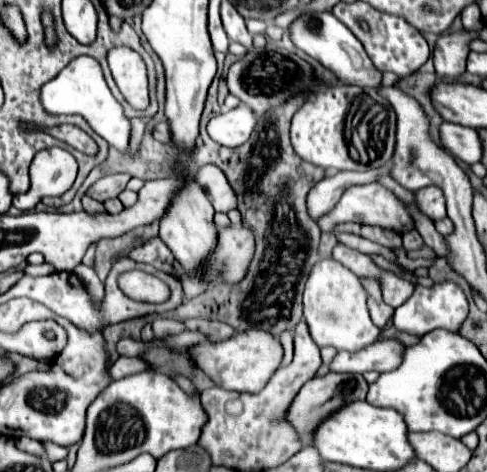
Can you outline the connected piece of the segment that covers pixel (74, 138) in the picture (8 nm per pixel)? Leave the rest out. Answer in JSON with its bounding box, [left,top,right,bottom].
[41,125,97,155]

